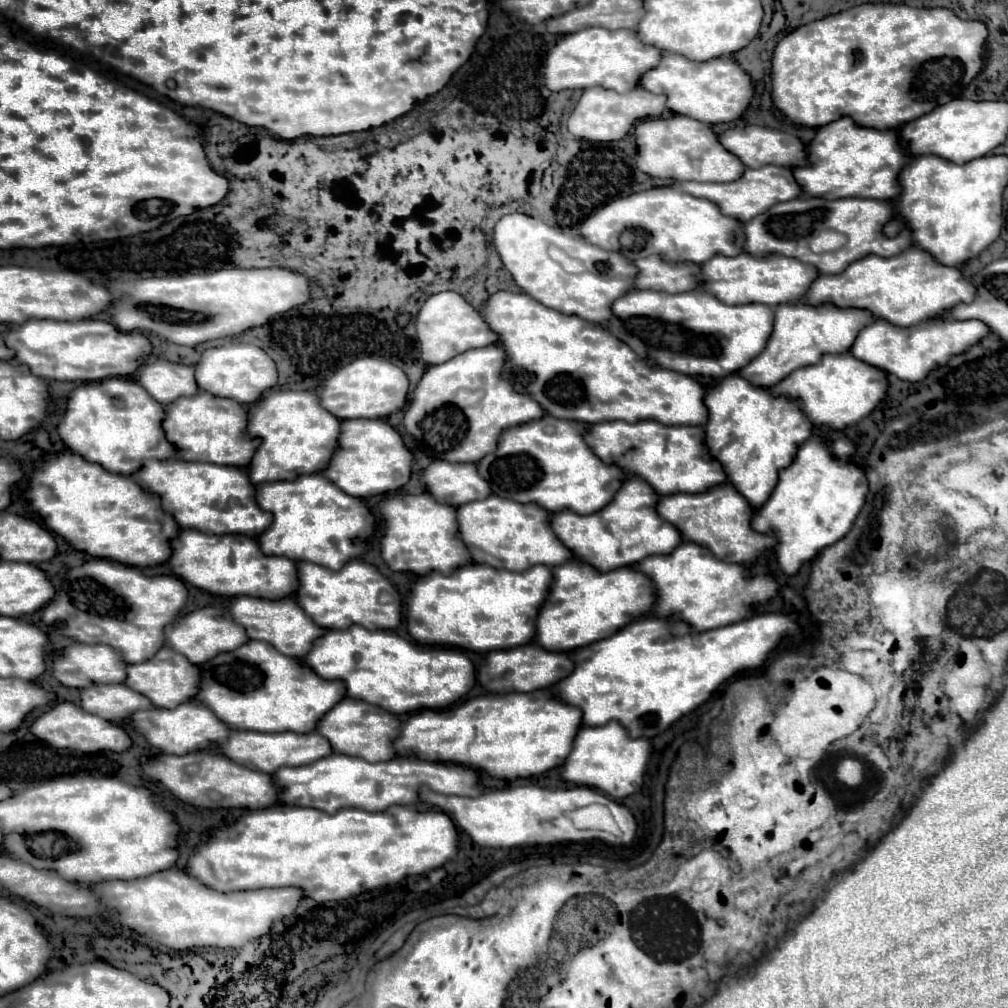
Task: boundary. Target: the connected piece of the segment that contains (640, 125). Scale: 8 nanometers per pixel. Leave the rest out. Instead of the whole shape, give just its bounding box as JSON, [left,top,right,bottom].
[634,115,744,181]

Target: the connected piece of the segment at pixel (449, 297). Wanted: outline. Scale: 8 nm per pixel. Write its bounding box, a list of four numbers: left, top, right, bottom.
[416,291,498,365]

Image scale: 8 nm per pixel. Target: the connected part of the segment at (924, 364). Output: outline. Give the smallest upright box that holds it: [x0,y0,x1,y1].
[850,319,990,381]

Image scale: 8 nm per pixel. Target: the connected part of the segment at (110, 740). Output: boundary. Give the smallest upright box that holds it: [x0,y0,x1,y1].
[30,703,130,753]

